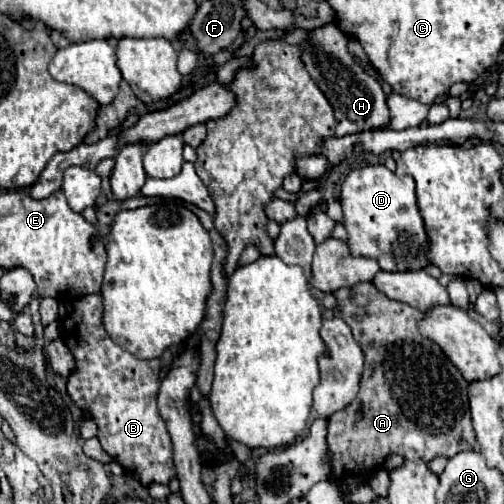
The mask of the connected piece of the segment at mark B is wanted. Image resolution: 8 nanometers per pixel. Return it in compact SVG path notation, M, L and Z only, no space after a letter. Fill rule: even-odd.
M85 295L75 301L73 313L61 323L61 337L71 347L77 361L77 371L69 375L67 391L81 409L89 409L93 413L93 421L99 427L97 439L101 441L101 447L129 475L133 475L143 485L169 483L169 479L175 475L175 467L171 459L171 437L157 413L159 369L155 369L155 363L137 359L127 349L113 343L103 329L101 317L101 297ZM107 381L113 381L109 391Z

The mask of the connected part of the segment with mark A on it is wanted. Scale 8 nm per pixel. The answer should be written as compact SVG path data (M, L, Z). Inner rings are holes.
M357 283L349 289L339 289L333 295L337 297L333 313L343 317L343 321L351 327L357 343L365 353L365 371L361 377L361 389L353 403L329 417L327 441L333 453L331 481L337 483L341 491L351 491L359 487L387 455L395 453L409 461L431 461L439 455L453 457L461 451L473 449L475 431L471 427L469 415L469 383L445 357L441 347L419 333L419 321L425 315L419 309L385 297L385 293L381 293L373 283Z

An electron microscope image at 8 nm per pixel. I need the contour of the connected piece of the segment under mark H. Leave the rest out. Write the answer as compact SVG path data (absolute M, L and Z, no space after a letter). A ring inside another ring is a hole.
M325 23L307 31L307 41L301 43L301 59L321 93L325 93L337 119L335 135L343 137L355 131L367 131L377 127L389 127L389 107L379 81L369 75L347 49L347 35L335 25Z

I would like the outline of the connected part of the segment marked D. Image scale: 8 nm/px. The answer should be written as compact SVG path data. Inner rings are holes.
M385 165L351 171L341 187L341 207L353 257L373 257L383 271L423 271L429 265L429 235L419 213L413 177L397 177Z

